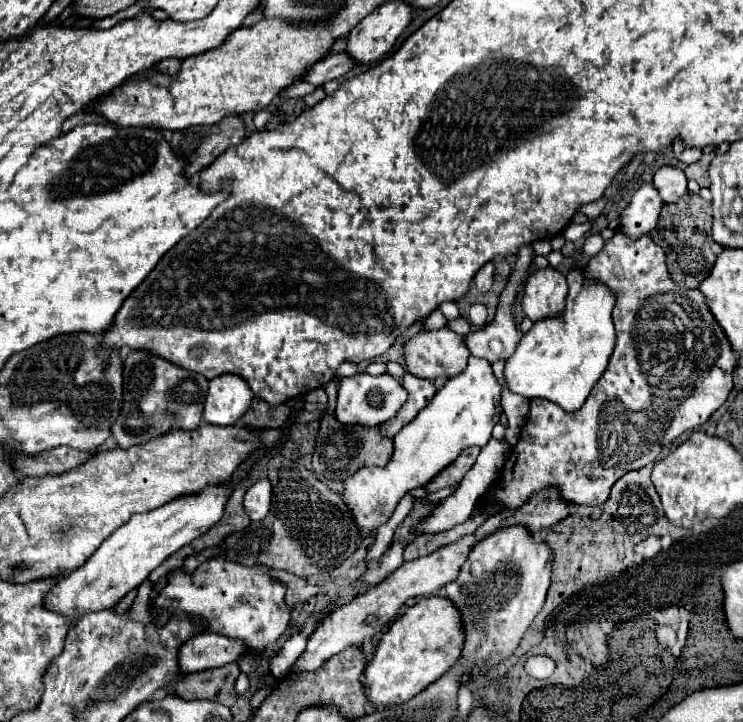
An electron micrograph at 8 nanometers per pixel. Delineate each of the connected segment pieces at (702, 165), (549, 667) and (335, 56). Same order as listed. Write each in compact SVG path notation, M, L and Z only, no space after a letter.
M707 153L707 155L701 155L701 159L697 163L691 163L685 167L685 175L689 179L695 179L699 183L699 187L708 188L710 186L710 178L707 175L707 167L711 163L715 155L713 153Z
M533 655L525 661L525 671L533 679L547 679L555 671L555 661L547 655Z
M331 53L325 59L317 61L307 75L303 77L305 81L309 81L311 85L319 87L331 79L341 79L345 77L355 65L349 65L349 57L345 57L345 53Z

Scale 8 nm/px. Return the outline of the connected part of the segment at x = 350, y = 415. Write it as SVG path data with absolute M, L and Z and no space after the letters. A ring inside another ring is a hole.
M357 373L353 377L345 377L339 383L337 393L337 411L335 417L343 425L365 425L365 427L377 427L391 419L407 401L405 387L395 381L391 375L369 375L369 373Z

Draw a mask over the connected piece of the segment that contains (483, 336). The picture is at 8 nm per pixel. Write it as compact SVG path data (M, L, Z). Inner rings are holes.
M525 245L525 247L519 249L515 273L509 277L507 287L505 287L503 293L501 293L501 299L499 299L499 305L497 305L497 315L495 315L495 319L493 319L487 327L477 329L477 331L469 331L469 333L465 335L465 345L467 345L467 349L471 351L471 355L489 359L489 361L493 363L493 361L497 361L497 359L507 359L509 353L513 353L513 349L517 347L517 343L519 343L521 337L519 337L517 325L515 325L515 321L513 321L513 317L511 317L511 303L513 303L513 299L515 299L519 287L523 287L525 281L527 281L527 279L523 279L523 277L529 275L527 271L529 271L529 265L531 265L531 257L533 257L533 247L531 247L531 245Z

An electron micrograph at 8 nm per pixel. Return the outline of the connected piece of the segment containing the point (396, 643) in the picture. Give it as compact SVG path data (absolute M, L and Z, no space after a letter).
M431 595L427 599L417 601L399 619L393 621L389 631L381 637L375 657L367 663L363 679L369 685L369 691L365 693L369 705L397 705L419 695L429 683L437 681L459 661L463 643L463 619L451 599Z

